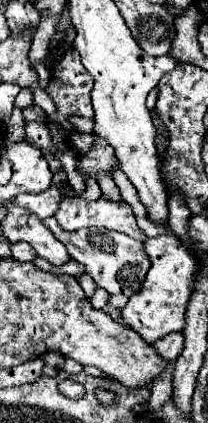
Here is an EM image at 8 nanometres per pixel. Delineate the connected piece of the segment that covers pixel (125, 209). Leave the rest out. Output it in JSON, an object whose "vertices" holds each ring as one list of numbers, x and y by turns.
{"vertices":[[81,194,73,198,63,198,55,218,65,230,81,230,95,226,123,232,139,242,147,240,145,232,137,226,137,218,131,206,125,200,111,202,103,194,99,196,99,200,87,200]]}

